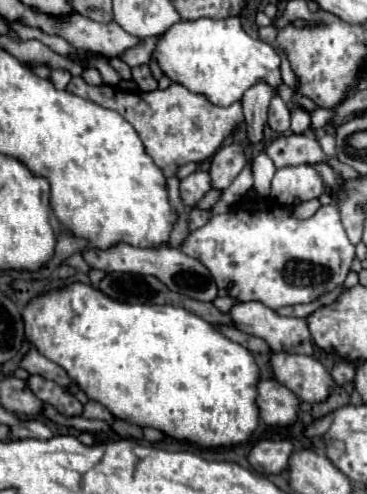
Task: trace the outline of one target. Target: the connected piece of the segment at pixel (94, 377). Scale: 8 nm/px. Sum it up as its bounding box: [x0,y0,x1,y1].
[22,283,260,447]

